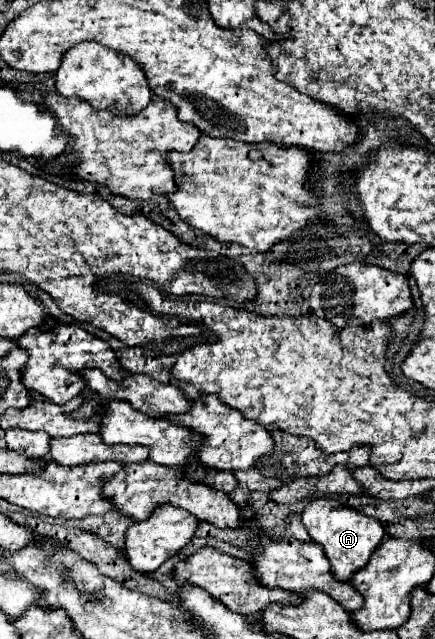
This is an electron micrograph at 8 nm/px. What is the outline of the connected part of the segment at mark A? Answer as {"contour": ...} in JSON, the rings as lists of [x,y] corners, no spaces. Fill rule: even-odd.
{"contour":[[[318,498],[308,502],[302,510],[302,522],[312,540],[324,548],[326,558],[332,564],[332,572],[340,582],[348,582],[358,570],[362,570],[368,564],[370,556],[380,546],[386,534],[384,528],[380,528],[380,522],[330,498]]]}

